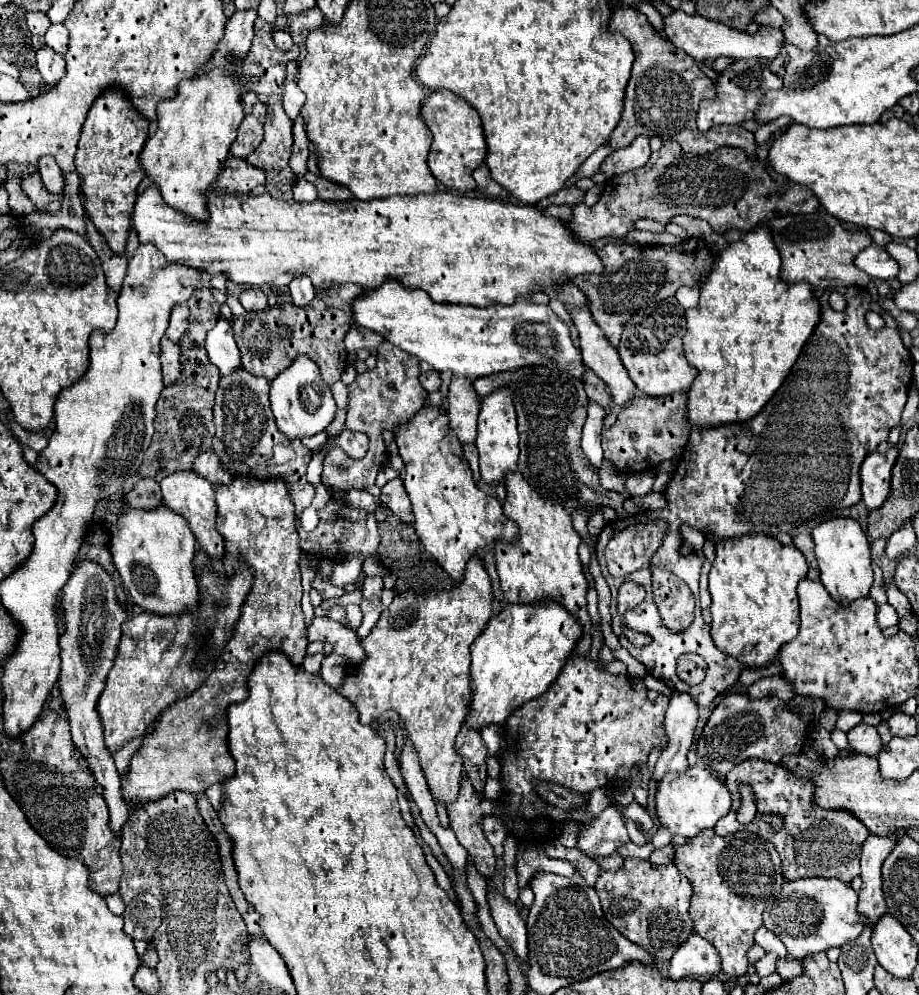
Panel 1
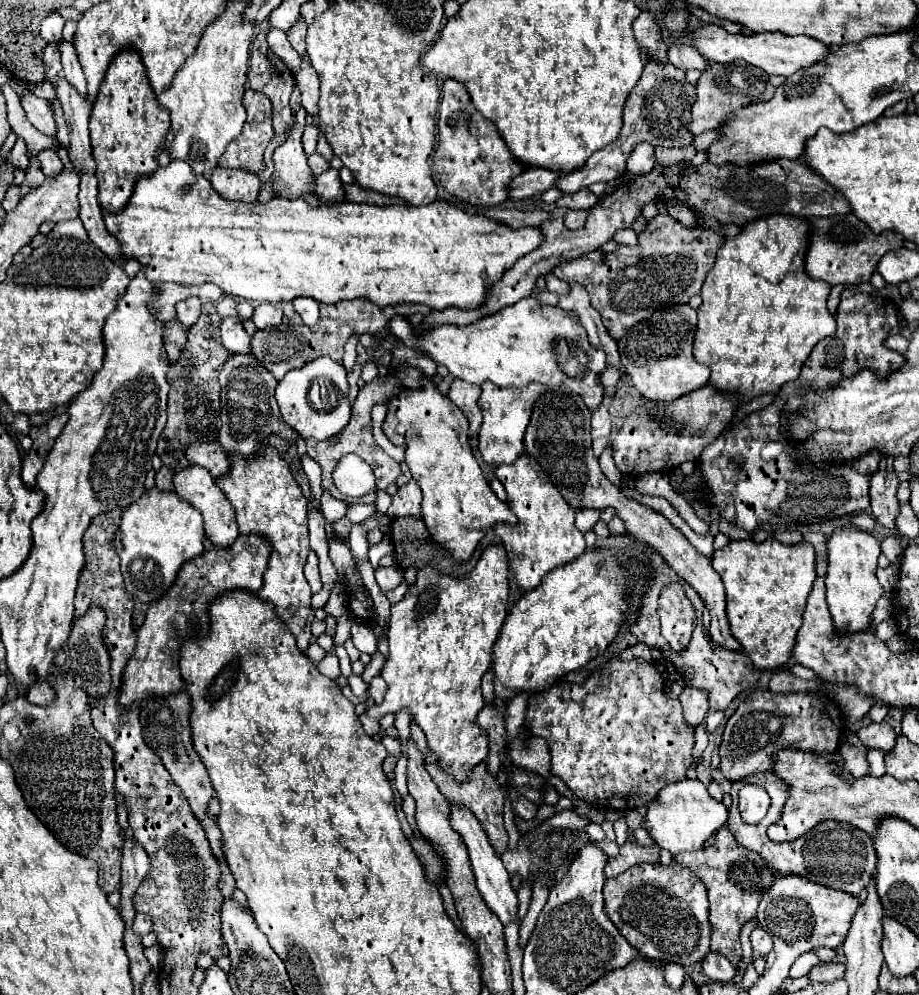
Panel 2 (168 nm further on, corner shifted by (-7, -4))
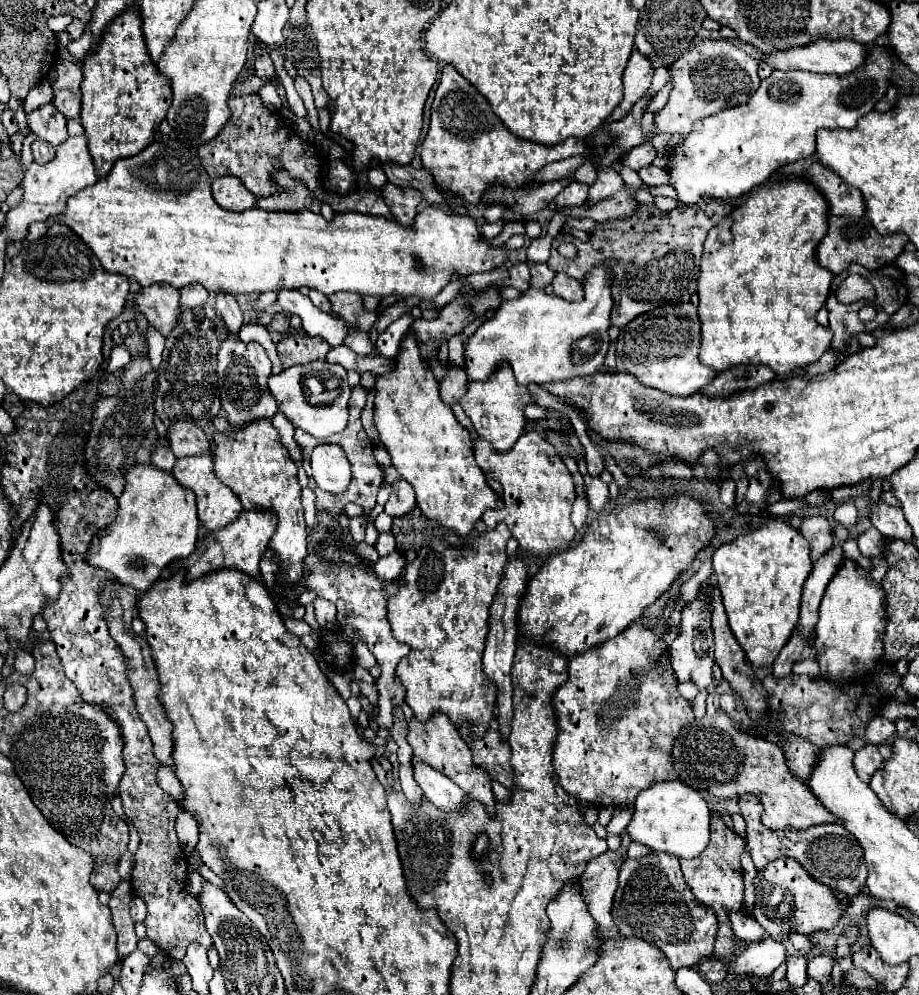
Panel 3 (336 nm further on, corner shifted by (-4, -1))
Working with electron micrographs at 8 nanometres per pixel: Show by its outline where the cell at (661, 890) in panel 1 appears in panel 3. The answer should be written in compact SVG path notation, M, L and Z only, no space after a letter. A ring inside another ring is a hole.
M658 852L640 860L626 858L618 876L612 918L624 938L642 938L658 946L668 956L674 970L696 966L712 956L718 930L714 910L694 898L690 886L684 882L676 856Z

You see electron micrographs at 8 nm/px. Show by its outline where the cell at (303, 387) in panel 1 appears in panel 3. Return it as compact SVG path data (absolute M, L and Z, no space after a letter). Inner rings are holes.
M316 360L310 364L296 364L280 374L268 378L268 388L274 394L280 412L304 432L314 438L328 438L346 428L348 422L348 400L350 400L350 384L346 380L346 368L338 364L330 364L326 360Z

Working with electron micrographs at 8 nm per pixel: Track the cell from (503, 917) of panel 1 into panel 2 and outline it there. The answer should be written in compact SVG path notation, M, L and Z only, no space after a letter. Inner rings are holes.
M451 805L449 807L449 817L451 817L451 827L455 833L461 835L461 841L465 843L467 851L469 851L469 859L471 859L471 865L473 865L473 873L475 873L475 881L477 881L477 889L479 893L483 895L487 907L501 919L503 925L511 923L517 919L517 893L515 889L511 887L511 881L509 881L509 873L501 861L501 857L491 849L493 845L489 843L487 835L483 833L481 829L481 823L471 817L471 811L461 807L461 805Z

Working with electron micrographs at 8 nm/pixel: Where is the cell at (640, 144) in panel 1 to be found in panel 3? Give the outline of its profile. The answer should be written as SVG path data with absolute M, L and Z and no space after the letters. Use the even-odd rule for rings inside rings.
M646 142L646 144L640 144L638 148L630 150L630 154L626 154L626 158L622 160L622 164L628 166L628 168L632 168L632 170L640 170L640 168L652 164L654 156L656 156L654 146L650 142Z

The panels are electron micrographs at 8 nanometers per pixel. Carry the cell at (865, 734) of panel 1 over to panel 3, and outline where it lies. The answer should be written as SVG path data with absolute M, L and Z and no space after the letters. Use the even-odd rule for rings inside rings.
M874 716L874 718L866 724L864 740L870 742L870 744L882 744L882 742L888 742L890 738L894 738L894 734L896 734L894 722L890 722L890 720L884 718L884 716Z

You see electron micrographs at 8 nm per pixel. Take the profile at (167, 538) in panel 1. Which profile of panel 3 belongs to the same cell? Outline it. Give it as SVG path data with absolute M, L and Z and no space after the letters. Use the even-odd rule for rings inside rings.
M136 464L126 474L126 486L118 502L118 518L92 538L86 560L110 570L122 584L146 592L172 560L182 560L194 552L200 526L196 498L172 474L162 474L152 464Z

